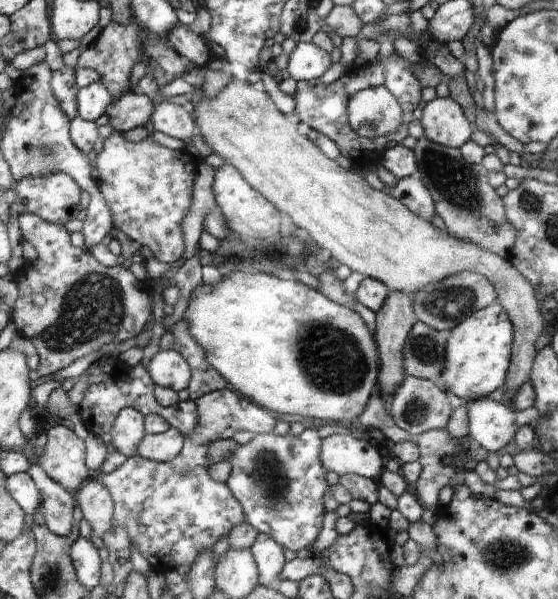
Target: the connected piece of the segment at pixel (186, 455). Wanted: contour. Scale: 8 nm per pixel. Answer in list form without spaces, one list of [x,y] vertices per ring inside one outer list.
[[[230,387],[201,395],[196,401],[199,409],[200,422],[195,433],[185,439],[182,451],[172,461],[157,463],[155,461],[139,457],[126,459],[125,463],[112,473],[96,473],[97,481],[103,483],[112,495],[112,503],[115,505],[115,514],[112,516],[112,526],[121,527],[127,531],[131,545],[145,557],[155,569],[155,563],[162,563],[161,570],[164,573],[179,567],[179,565],[191,566],[196,562],[197,555],[203,549],[213,549],[213,546],[221,537],[227,537],[235,525],[241,525],[243,509],[237,499],[231,495],[229,487],[221,481],[213,481],[209,475],[209,459],[207,449],[211,443],[223,438],[232,438],[237,431],[250,431],[251,433],[272,433],[277,419],[271,415],[268,409],[261,409],[255,403],[251,403]]]

